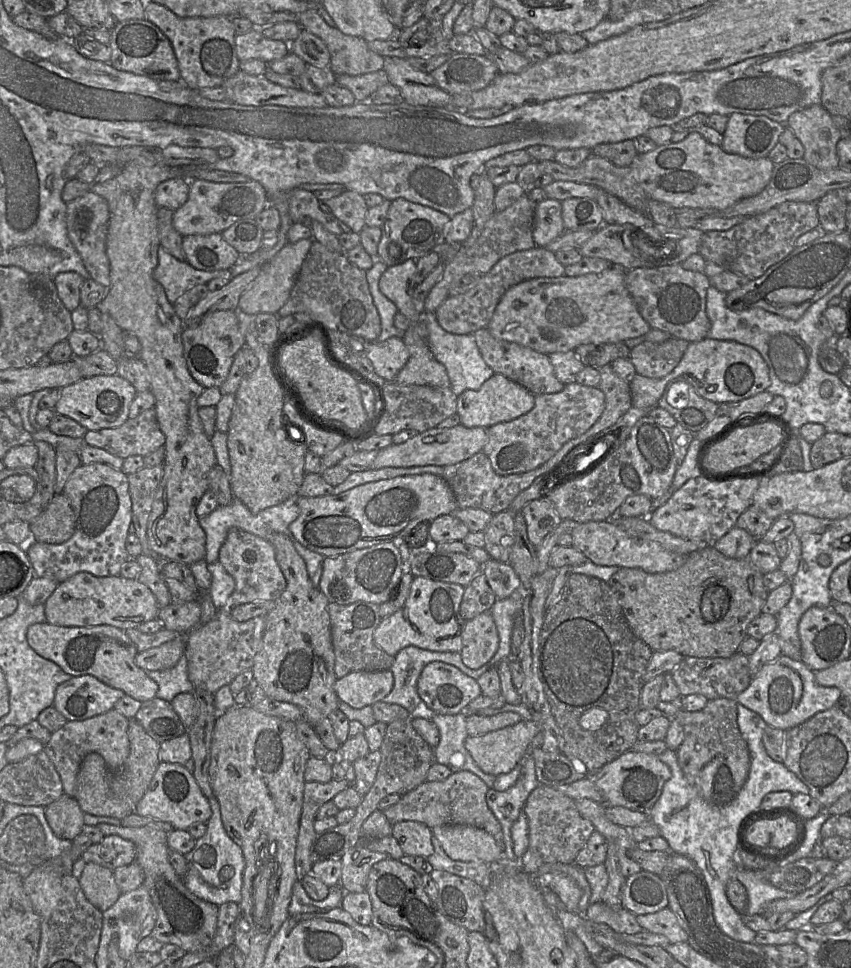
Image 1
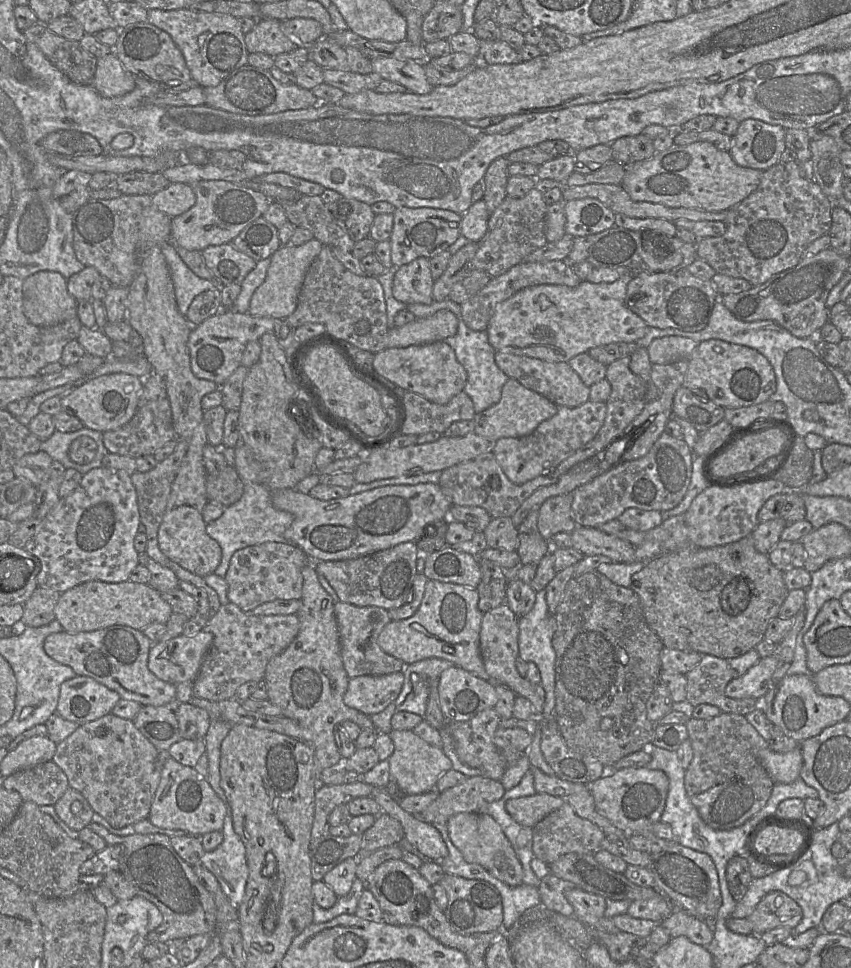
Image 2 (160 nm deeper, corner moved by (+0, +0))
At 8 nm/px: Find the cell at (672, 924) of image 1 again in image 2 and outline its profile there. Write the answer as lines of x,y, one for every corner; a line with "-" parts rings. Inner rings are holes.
674,910
660,924
671,939
685,936
691,942
706,947
713,939
713,929
710,923
701,921
682,910

